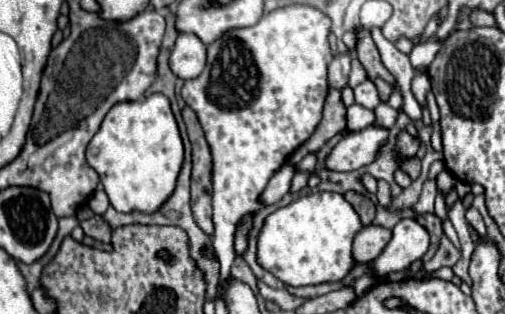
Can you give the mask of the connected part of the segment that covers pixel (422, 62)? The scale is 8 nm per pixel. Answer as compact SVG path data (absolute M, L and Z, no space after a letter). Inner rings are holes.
M433 36L431 40L427 40L427 42L423 42L423 44L417 44L415 48L413 48L413 52L411 52L411 64L413 64L413 68L419 72L419 70L425 70L425 68L429 68L429 64L431 64L431 60L435 58L435 54L439 52L439 48L441 48L441 44L437 42L437 38Z

